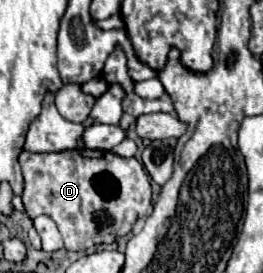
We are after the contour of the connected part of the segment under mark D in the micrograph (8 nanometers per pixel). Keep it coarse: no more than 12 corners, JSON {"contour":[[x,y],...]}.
{"contour":[[23,150],[23,208],[71,252],[149,216],[137,158]]}

